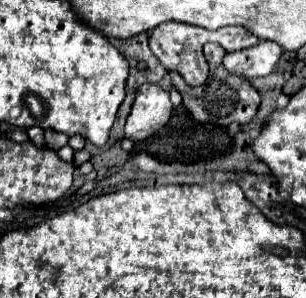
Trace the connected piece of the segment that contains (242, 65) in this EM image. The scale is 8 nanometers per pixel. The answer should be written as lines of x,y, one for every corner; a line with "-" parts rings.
261,40
255,48
225,54
223,66
231,74
251,80
255,76
267,76
275,68
279,56
281,56
279,44
275,44
271,40

